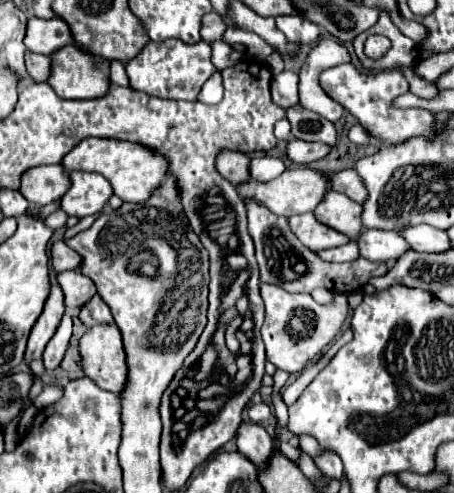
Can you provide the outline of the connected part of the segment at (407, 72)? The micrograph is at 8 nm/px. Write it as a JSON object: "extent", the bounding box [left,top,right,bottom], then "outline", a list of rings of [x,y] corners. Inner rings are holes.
{"extent":[401,67,437,99],"outline":[[[407,67],[407,69],[401,69],[401,71],[403,71],[405,79],[409,81],[413,95],[417,95],[417,97],[421,97],[421,99],[435,99],[435,97],[437,97],[437,87],[435,87],[431,81],[419,79],[419,77],[413,73],[413,69],[409,69],[409,67]]]}

